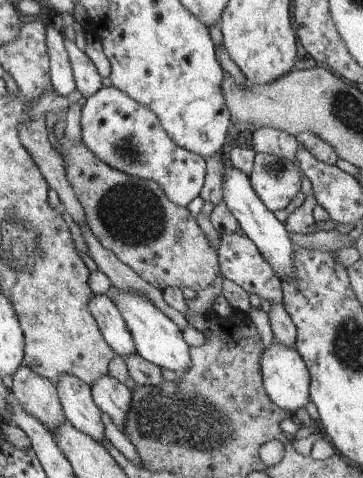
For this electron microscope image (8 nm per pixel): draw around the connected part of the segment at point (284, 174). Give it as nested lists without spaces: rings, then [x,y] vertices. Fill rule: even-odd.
[[[256,153],[249,178],[262,204],[273,213],[286,210],[300,192],[300,169],[277,154]]]

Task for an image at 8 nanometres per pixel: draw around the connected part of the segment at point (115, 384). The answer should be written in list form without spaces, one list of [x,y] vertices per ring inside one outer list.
[[[104,375],[92,384],[91,393],[101,412],[106,412],[118,429],[124,428],[132,402],[131,390],[112,376]]]

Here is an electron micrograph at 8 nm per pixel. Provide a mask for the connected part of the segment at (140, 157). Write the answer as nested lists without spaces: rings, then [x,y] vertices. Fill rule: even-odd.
[[[102,87],[81,106],[84,144],[104,164],[134,177],[155,181],[170,201],[187,207],[200,196],[206,178],[203,156],[178,146],[162,128],[158,116],[116,87]]]

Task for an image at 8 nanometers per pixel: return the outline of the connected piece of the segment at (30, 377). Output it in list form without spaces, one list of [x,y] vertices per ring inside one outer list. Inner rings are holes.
[[[25,363],[16,370],[11,388],[20,406],[30,416],[40,420],[49,431],[56,432],[67,420],[56,385],[48,378],[32,372]]]

